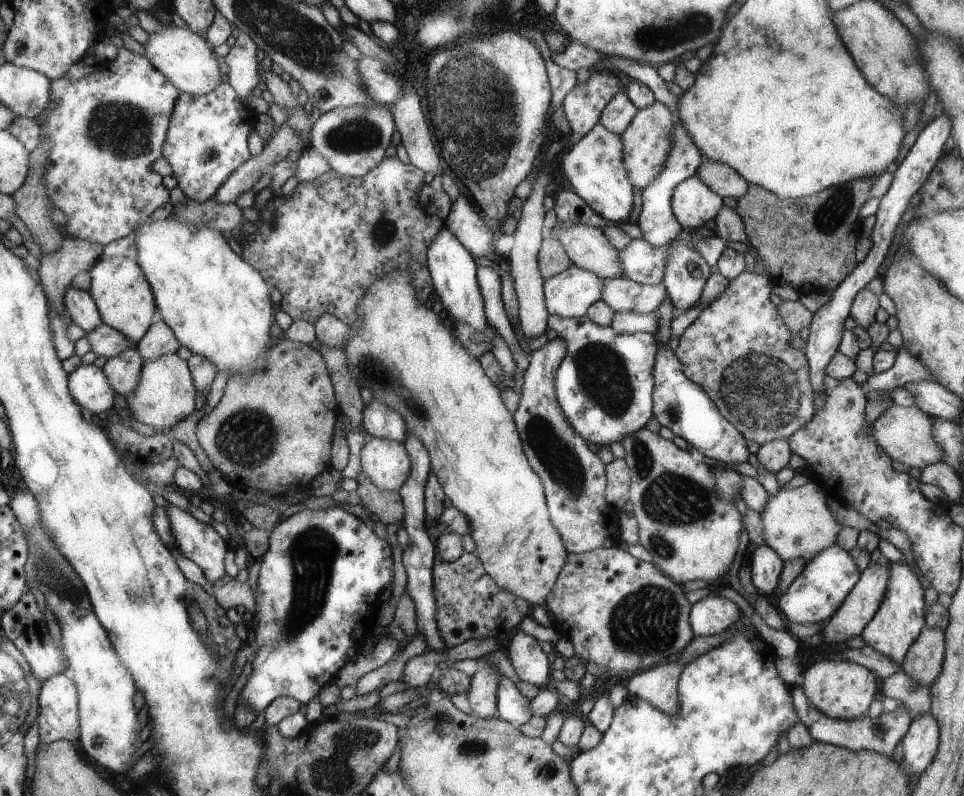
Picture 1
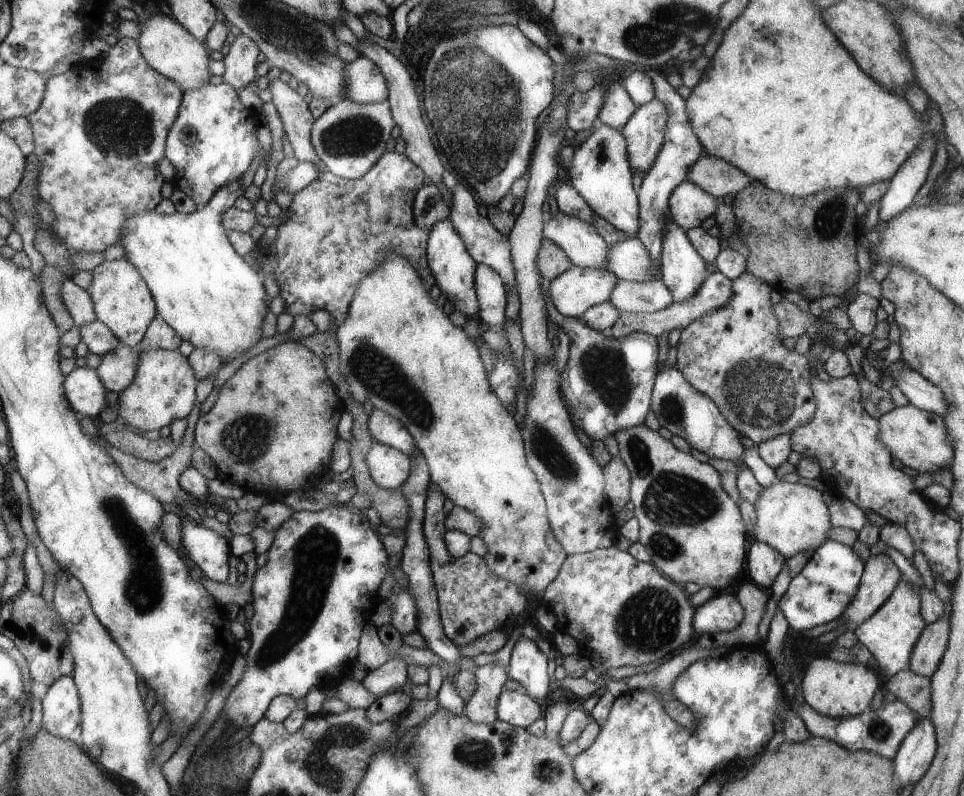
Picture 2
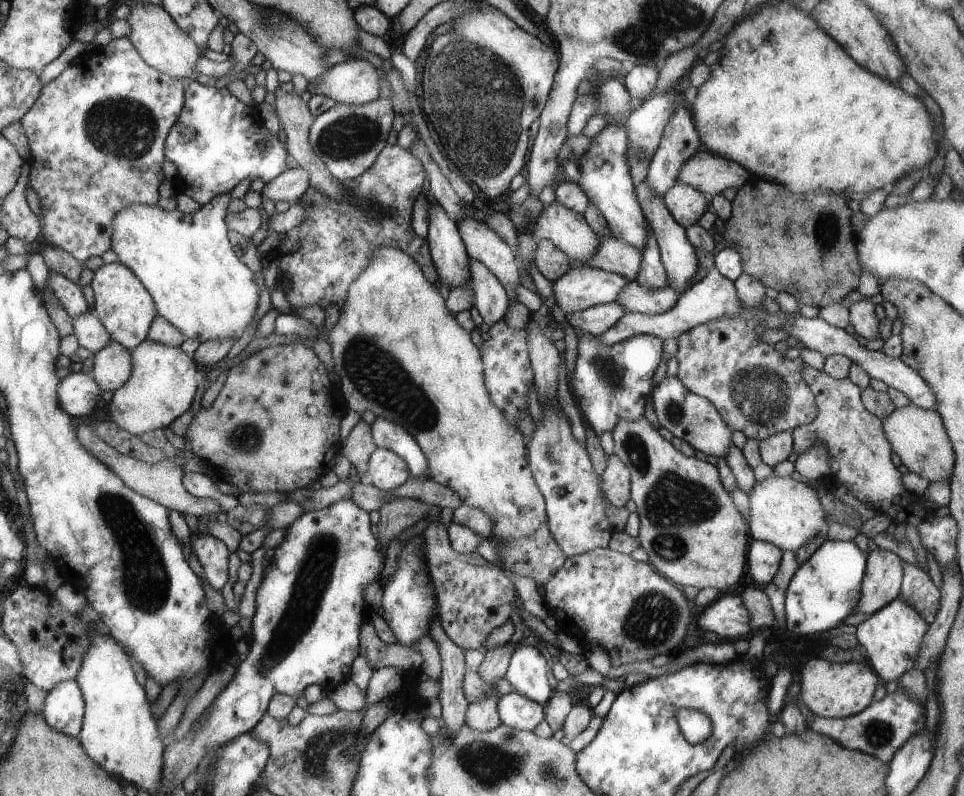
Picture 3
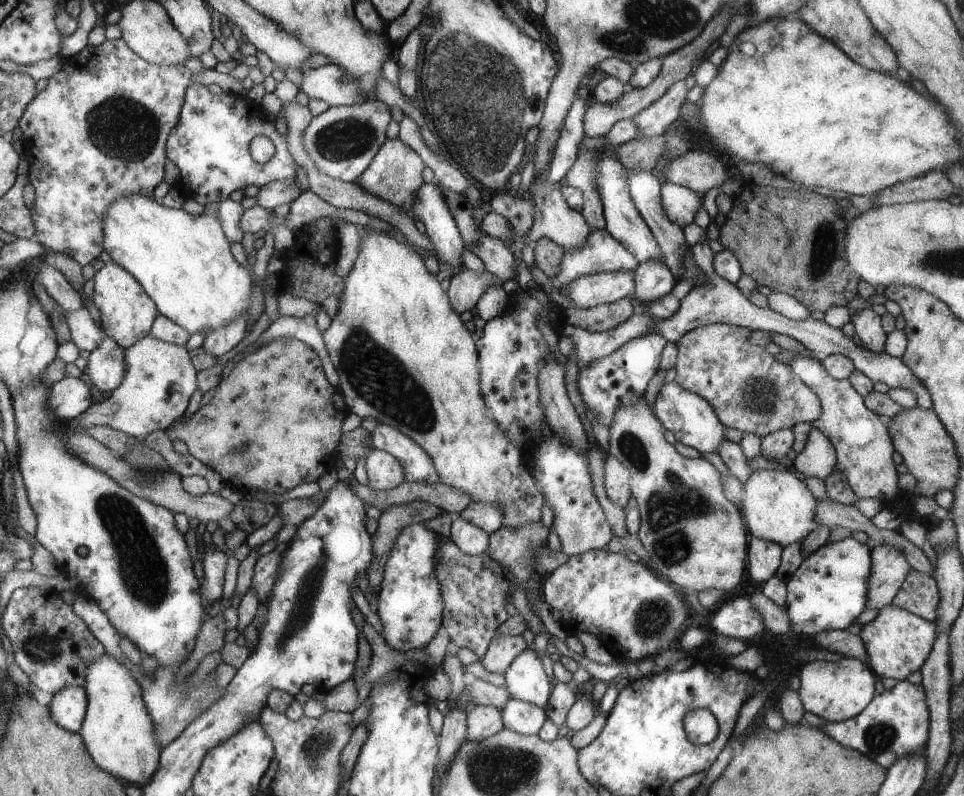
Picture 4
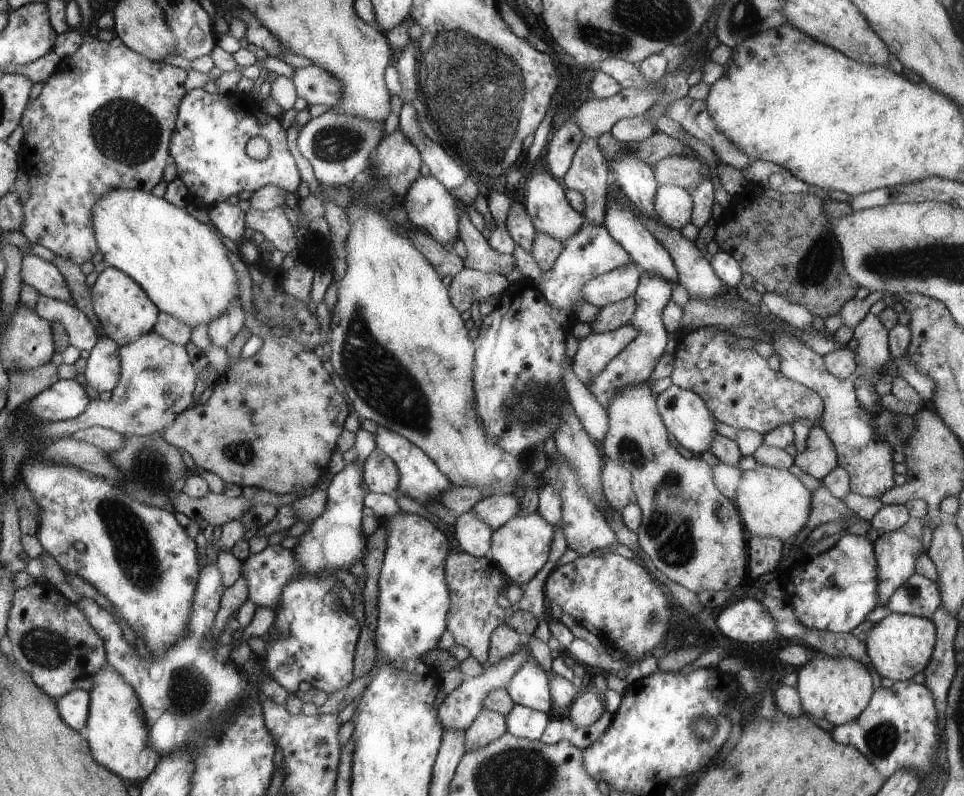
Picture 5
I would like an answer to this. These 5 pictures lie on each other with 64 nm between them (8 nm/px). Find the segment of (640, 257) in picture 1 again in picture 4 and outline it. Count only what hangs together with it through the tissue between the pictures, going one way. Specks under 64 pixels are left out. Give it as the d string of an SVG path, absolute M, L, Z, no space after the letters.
M606 229L593 230L590 236L586 238L584 246L580 248L572 248L564 253L562 264L560 264L560 272L550 278L554 290L562 292L564 286L568 286L570 282L578 280L580 276L588 276L588 274L596 274L596 272L616 271L618 269L633 269L639 267L639 258L627 248L626 245L620 244Z

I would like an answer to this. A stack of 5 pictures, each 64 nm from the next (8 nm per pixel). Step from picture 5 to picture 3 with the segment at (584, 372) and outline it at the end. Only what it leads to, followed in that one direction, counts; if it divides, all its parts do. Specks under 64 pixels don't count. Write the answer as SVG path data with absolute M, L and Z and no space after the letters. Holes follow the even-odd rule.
M696 250L696 258L698 258L698 264L702 268L706 268L708 273L702 280L692 285L690 290L686 290L684 294L679 295L674 308L670 308L668 312L662 312L662 314L626 313L612 328L599 334L600 344L612 346L612 344L620 344L620 342L638 335L659 336L660 340L677 339L684 332L689 331L694 326L700 326L708 320L716 320L720 316L740 316L746 308L740 302L740 298L736 296L733 281L718 272L714 264L713 254ZM764 311L764 324L768 324L768 328L782 328L786 330L790 336L794 336L798 341L802 342L806 348L810 350L816 350L825 357L828 355L844 355L848 356L852 362L856 362L870 378L876 378L876 380L882 380L886 386L896 388L900 392L908 396L910 405L923 408L924 410L935 410L938 408L938 400L932 392L932 388L926 384L926 380L918 374L918 372L910 368L900 357L888 358L886 354L882 354L880 351L869 350L865 346L862 346L857 341L856 335L850 335L846 333L844 329L836 328L831 324L828 324L822 317L818 316L815 318L784 318L779 316L779 313L769 313Z

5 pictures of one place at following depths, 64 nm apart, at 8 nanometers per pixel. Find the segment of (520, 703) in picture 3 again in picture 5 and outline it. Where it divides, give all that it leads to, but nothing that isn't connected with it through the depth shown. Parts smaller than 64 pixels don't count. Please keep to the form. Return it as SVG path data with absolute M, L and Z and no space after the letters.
M514 704L506 716L507 732L526 740L540 740L552 716L522 704Z

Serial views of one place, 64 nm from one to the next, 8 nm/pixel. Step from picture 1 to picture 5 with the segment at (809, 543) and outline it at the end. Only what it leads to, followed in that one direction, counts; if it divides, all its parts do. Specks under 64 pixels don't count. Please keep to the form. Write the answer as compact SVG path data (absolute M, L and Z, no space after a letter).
M768 465L756 466L754 470L741 471L742 480L736 494L736 504L740 516L744 518L748 530L754 536L778 538L784 542L800 534L810 523L813 510L813 494L789 469L780 469Z

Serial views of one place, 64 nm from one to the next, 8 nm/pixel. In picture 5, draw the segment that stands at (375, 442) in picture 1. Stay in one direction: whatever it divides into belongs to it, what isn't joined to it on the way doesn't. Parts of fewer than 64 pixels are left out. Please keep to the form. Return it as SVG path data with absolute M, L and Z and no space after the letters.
M374 449L364 462L364 482L369 492L392 494L399 488L399 466L387 453Z

